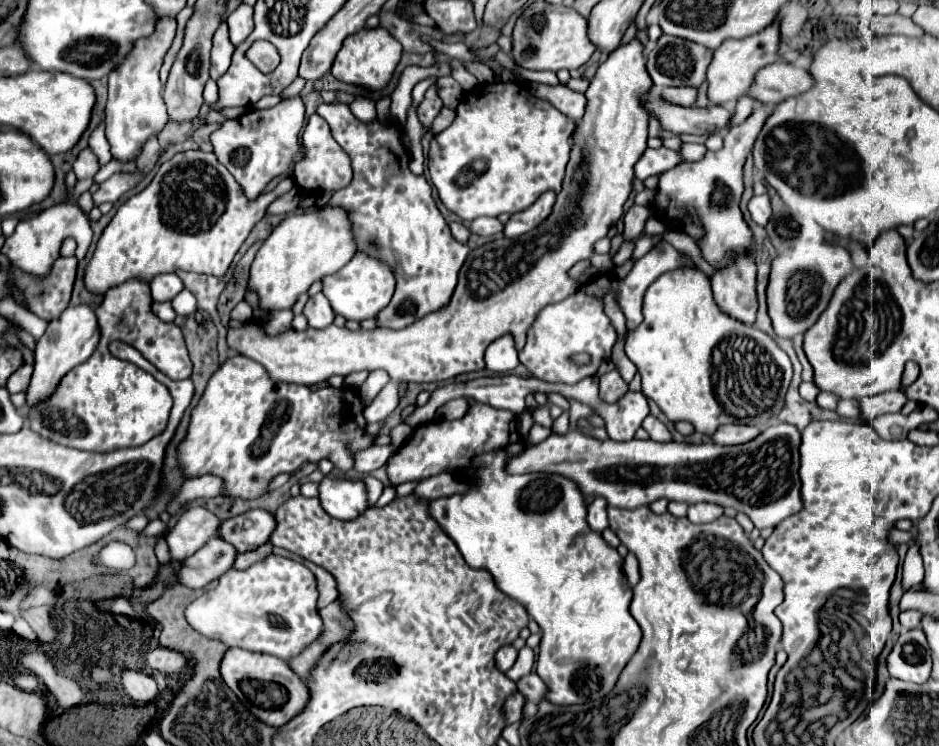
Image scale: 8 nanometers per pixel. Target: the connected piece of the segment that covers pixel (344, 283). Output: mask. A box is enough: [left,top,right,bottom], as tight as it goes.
[323,254,395,322]

